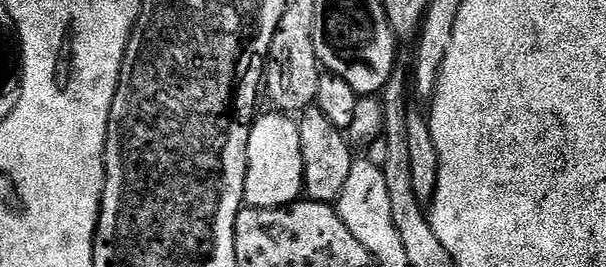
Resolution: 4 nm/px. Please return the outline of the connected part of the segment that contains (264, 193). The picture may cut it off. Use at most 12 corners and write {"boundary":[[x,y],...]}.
{"boundary":[[262,112],[247,143],[244,204],[292,205],[305,187],[297,121]]}

